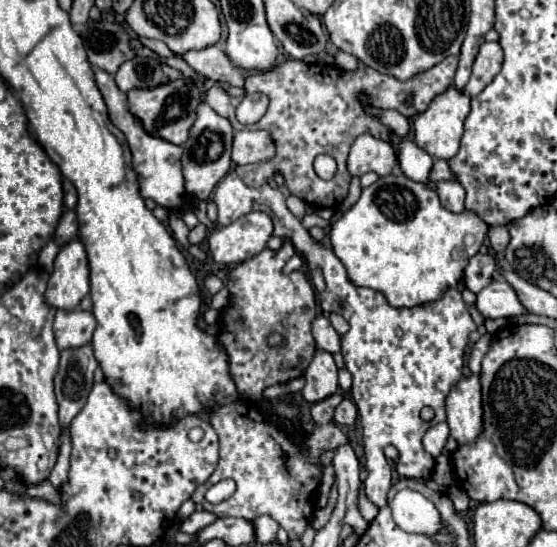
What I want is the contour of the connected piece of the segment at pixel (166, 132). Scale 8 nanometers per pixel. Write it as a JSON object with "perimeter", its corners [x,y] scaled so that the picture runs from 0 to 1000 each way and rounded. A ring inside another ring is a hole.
{"perimeter":[[[348,141],[341,155],[327,144],[312,144],[312,148],[302,148],[269,163],[237,163],[230,166],[230,196],[255,221],[266,243],[273,243],[276,250],[291,250],[312,265],[327,265],[338,254],[341,232],[352,221],[355,192],[370,185],[370,170],[381,155],[384,148],[377,144],[359,148]]]}

